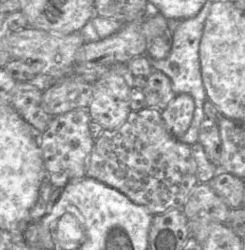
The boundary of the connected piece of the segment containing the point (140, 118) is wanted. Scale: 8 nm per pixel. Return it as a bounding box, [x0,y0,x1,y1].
[85,107,199,215]

